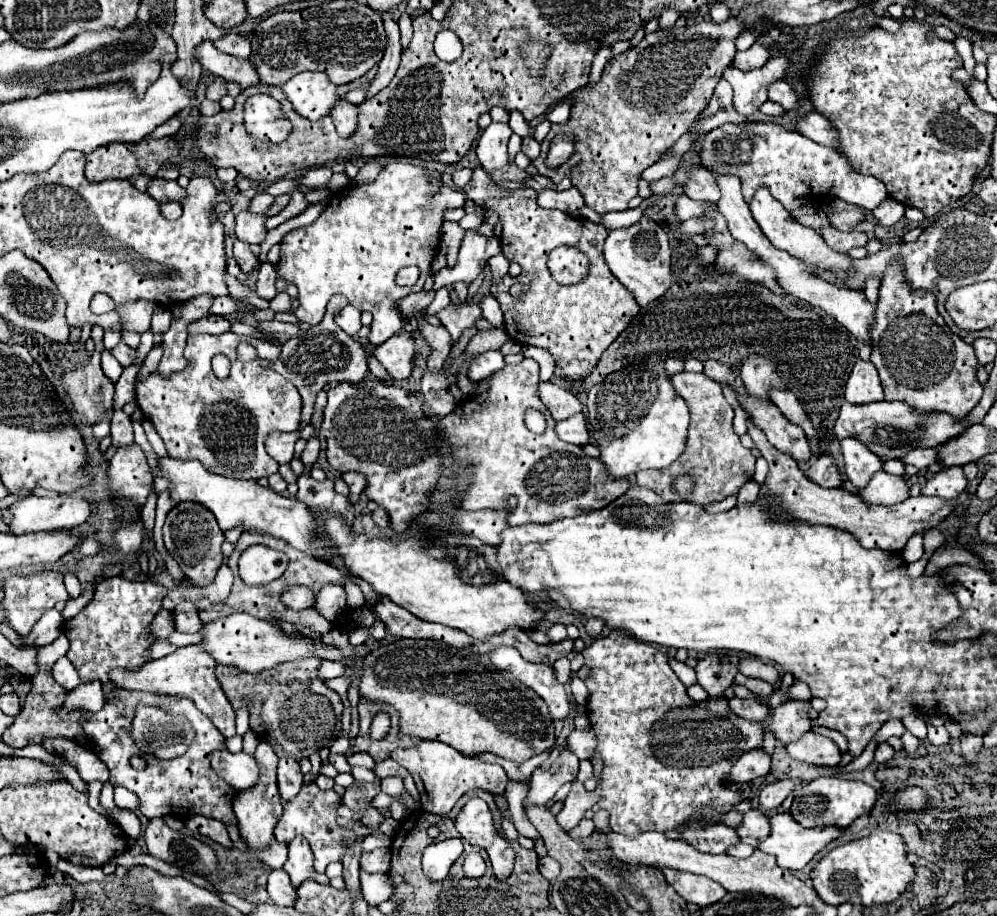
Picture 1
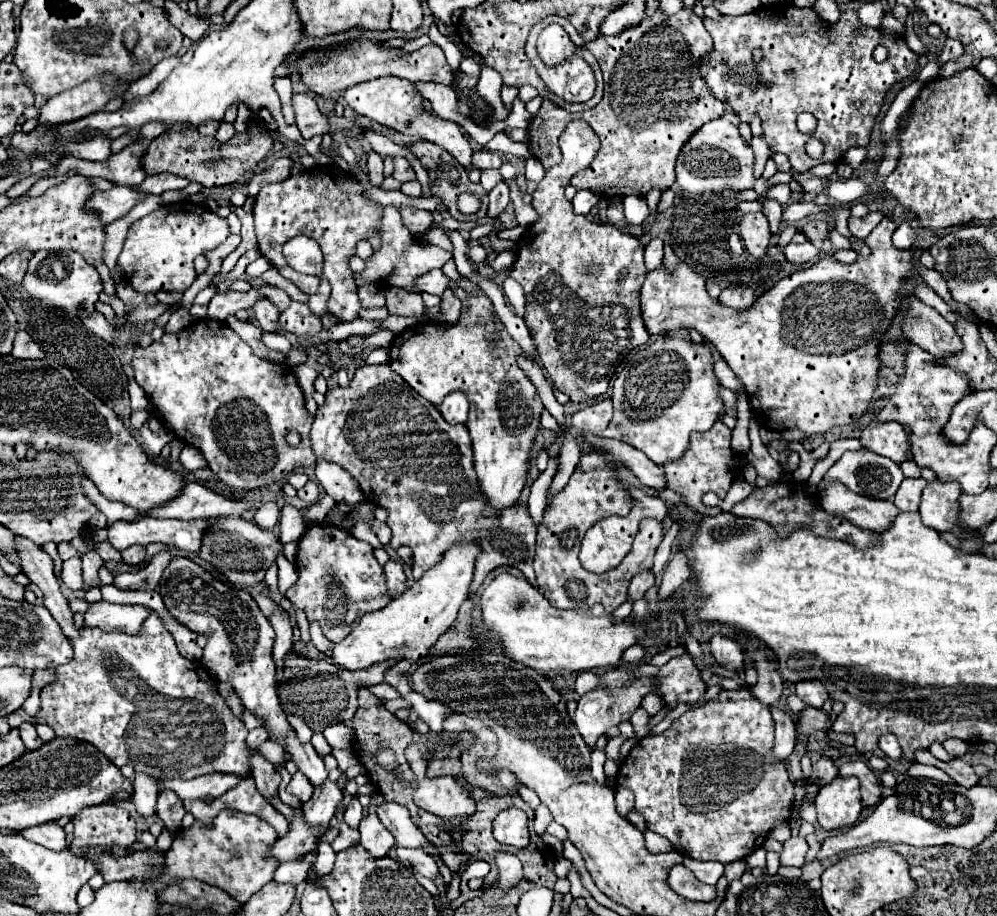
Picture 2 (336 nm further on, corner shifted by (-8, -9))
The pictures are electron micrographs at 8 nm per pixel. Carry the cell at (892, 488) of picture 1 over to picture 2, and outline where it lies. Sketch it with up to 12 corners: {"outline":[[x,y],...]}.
{"outline":[[929,482],[919,514],[929,528],[965,540],[957,482]]}

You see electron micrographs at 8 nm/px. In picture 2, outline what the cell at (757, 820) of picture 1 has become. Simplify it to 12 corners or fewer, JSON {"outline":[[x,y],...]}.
{"outline":[[793,836],[779,854],[781,866],[805,864],[809,846],[805,838]]}

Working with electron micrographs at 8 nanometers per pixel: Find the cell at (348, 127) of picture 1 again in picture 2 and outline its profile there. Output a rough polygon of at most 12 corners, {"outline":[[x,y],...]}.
{"outline":[[395,158],[393,178],[399,182],[415,180],[415,172],[405,158]]}

